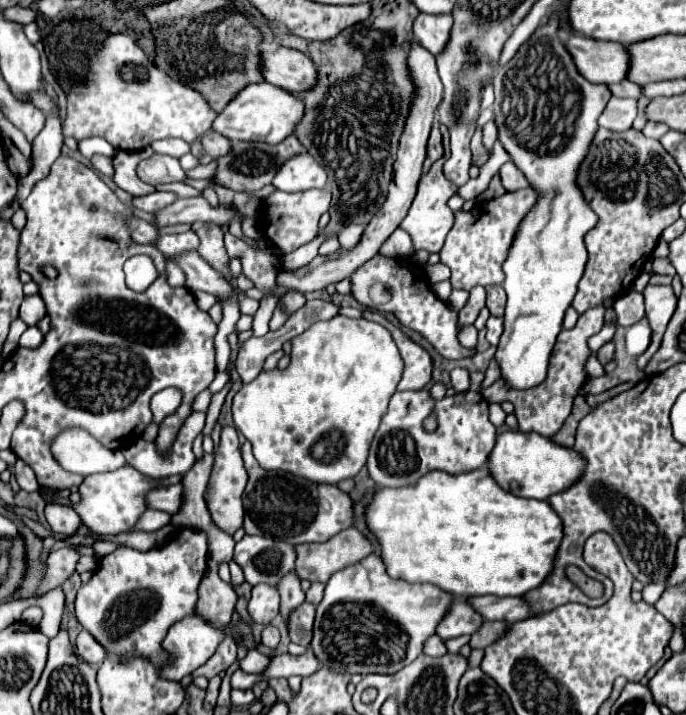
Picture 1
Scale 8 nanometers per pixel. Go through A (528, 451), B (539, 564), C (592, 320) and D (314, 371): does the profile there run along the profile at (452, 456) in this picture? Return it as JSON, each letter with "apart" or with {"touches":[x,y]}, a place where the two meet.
{"A":{"touches":[491,450]},"B":{"touches":[429,472]},"C":{"touches":[484,398]},"D":{"touches":[378,428]}}

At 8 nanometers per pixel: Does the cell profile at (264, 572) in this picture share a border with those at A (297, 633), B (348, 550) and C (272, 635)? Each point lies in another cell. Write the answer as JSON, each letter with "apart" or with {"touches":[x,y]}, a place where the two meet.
{"A":"apart","B":{"touches":[296,557]},"C":"apart"}

